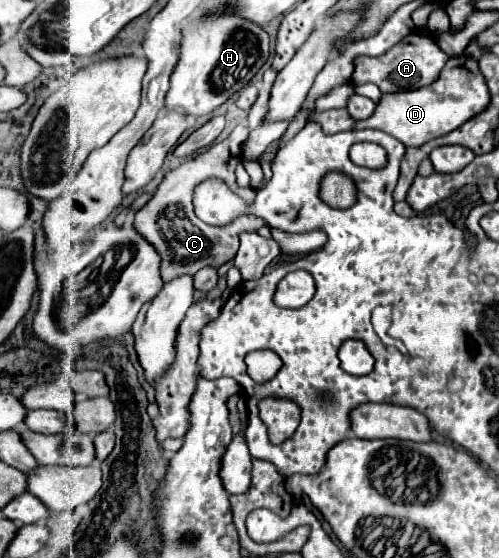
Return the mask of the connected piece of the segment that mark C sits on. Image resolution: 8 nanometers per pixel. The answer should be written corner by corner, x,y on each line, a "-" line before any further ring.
244,121
222,143
210,145
210,149
206,149
204,153
188,159
178,169
166,173
166,177
158,185
154,197
136,213
136,219
134,219
136,231
144,239
148,239
148,243
152,243
152,247
162,257
162,261
160,261
162,281
172,281
180,275
194,275
202,267
218,269
220,265
234,259
234,255
238,251
238,243
240,243
240,239
238,239
240,233
258,231
262,227
262,225
256,225
256,221
250,217
240,217
240,219
236,219
236,223
232,223
228,227
212,227
196,217
194,205
192,205
192,191
194,191
196,183
204,181
208,177
224,179
232,187
232,191
240,193
240,197
246,201
252,201
256,197
256,189
238,187
236,175
234,175
236,161
240,157
240,147
246,141
246,137
248,137
248,129
246,129
246,121

